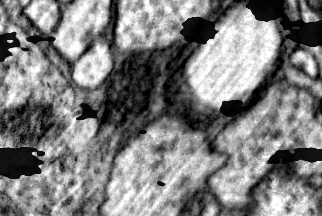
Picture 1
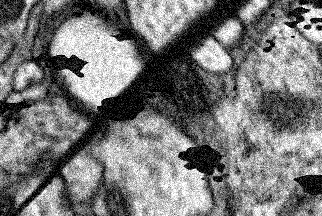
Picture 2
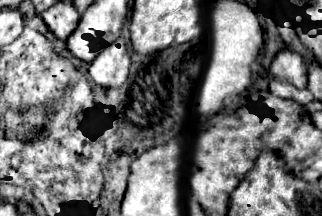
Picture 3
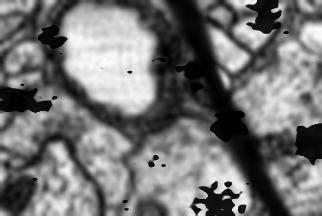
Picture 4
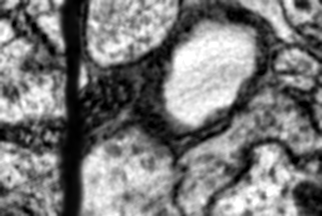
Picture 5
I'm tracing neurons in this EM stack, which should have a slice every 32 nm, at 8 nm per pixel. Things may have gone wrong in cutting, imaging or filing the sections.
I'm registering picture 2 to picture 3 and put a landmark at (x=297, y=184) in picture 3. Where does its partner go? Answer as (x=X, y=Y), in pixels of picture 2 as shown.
(x=13, y=185)

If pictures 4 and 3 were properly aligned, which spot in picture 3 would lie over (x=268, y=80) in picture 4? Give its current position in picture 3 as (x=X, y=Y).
(x=49, y=68)

